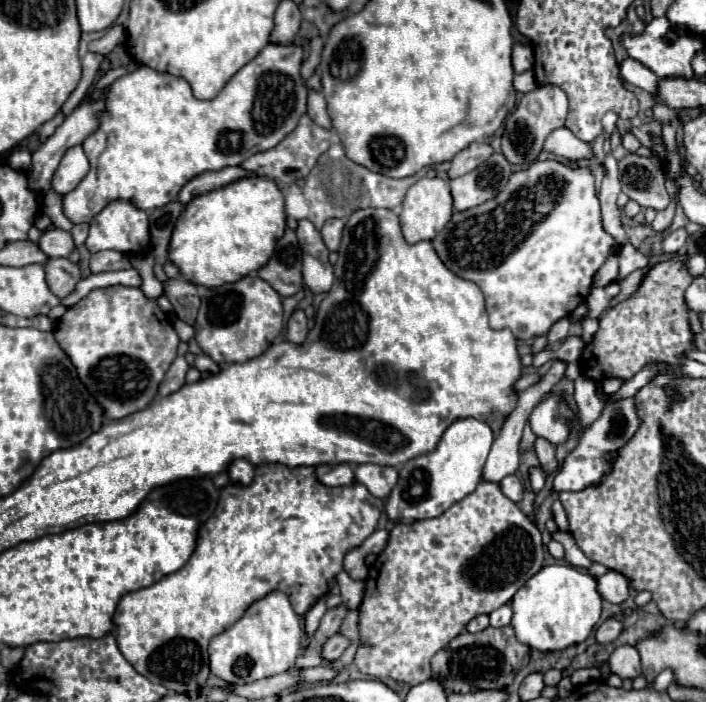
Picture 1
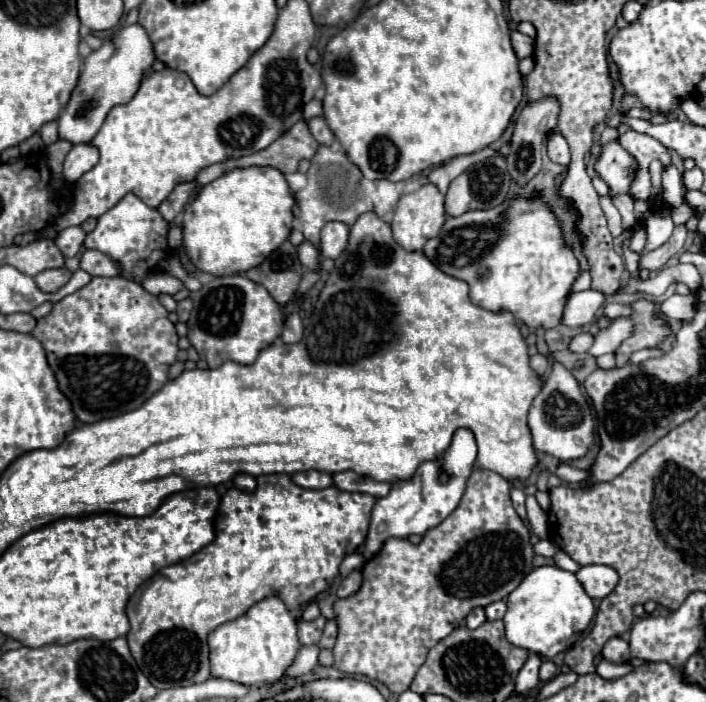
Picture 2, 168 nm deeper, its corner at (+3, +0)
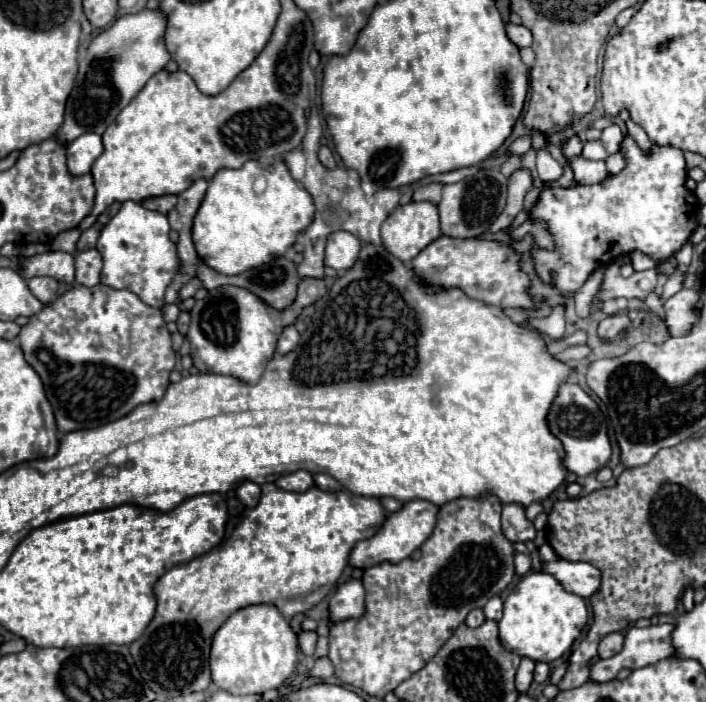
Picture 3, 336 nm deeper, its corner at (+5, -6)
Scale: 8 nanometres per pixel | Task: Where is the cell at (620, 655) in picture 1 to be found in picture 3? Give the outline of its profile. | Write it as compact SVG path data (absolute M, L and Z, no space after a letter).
M609 633L607 637L601 639L599 643L599 657L607 659L613 657L615 653L619 653L623 649L623 635L621 633Z

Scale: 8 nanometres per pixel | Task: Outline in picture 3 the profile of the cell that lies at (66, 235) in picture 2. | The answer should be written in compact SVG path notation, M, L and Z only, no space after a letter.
M93 223L89 229L85 229L83 235L81 235L81 239L79 239L79 243L77 243L77 251L95 247L95 243L97 243L97 239L99 239L99 235L101 235L101 229L103 229L101 223Z

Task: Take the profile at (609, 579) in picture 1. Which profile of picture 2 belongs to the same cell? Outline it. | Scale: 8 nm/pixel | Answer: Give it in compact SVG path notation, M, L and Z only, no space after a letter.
M587 565L577 571L577 579L585 587L587 595L593 599L605 599L619 583L615 569L605 565Z

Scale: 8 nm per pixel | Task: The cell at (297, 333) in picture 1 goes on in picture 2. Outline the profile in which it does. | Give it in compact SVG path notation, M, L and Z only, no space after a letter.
M291 313L287 319L285 319L285 327L283 327L283 333L281 333L281 339L285 343L297 343L301 341L303 337L303 323L301 323L301 317L297 313Z

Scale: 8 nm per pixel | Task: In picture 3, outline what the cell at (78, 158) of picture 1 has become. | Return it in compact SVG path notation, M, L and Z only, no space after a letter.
M85 133L69 143L67 167L71 173L89 173L95 159L103 153L103 141L97 133Z

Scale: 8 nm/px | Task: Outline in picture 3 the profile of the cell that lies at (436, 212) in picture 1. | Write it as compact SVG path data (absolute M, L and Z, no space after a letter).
M427 201L397 207L381 225L385 249L403 263L409 263L439 237L439 213L437 207Z

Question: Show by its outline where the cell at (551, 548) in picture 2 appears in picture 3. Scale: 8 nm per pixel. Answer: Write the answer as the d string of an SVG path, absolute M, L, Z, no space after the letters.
M517 553L513 563L515 563L515 573L517 573L519 577L523 577L523 575L529 571L529 567L531 567L531 559L529 559L529 555L523 555L523 553Z

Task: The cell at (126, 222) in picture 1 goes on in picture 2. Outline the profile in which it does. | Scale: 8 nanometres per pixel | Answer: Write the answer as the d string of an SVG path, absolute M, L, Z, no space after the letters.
M125 195L113 209L97 219L97 227L85 237L87 249L97 249L121 265L121 275L133 281L141 281L149 271L155 271L157 263L167 255L167 231L169 225L161 213L145 205L137 195Z

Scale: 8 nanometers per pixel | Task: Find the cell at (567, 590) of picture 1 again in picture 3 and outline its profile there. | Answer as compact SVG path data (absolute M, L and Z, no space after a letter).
M537 571L525 575L505 599L503 619L499 621L499 641L505 649L533 661L551 663L563 657L587 625L587 605L579 595L567 593L555 577Z

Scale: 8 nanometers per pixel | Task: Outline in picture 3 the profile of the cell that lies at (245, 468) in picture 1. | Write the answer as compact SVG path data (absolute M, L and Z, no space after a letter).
M245 481L245 483L241 483L241 487L237 489L237 497L239 497L239 501L241 501L243 505L255 507L255 505L259 503L261 489L259 489L259 485L253 483L253 481Z

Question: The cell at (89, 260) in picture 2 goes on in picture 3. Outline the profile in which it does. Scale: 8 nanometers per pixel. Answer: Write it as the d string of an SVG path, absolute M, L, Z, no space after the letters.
M85 249L79 251L75 255L75 269L77 269L77 277L75 281L87 287L99 285L99 277L101 277L101 255L97 249Z

